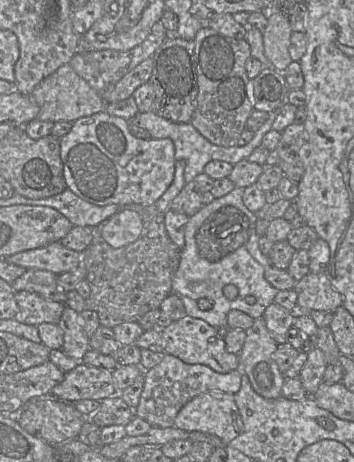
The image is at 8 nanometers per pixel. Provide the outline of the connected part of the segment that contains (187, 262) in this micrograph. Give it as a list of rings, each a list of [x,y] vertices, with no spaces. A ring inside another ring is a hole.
[[[235,187],[228,194],[219,198],[215,198],[209,204],[203,205],[202,208],[197,213],[189,217],[189,220],[187,222],[186,229],[185,229],[185,244],[184,244],[184,247],[181,249],[179,266],[172,280],[172,293],[176,293],[180,296],[186,315],[193,318],[201,319],[207,322],[209,325],[211,325],[214,328],[227,327],[227,315],[231,310],[240,310],[248,314],[249,316],[251,316],[253,319],[263,318],[265,310],[269,305],[274,303],[274,299],[279,291],[266,279],[265,277],[266,267],[260,264],[250,254],[246,246],[241,246],[236,251],[224,256],[218,262],[210,262],[202,258],[198,252],[198,247],[195,239],[196,232],[198,231],[202,223],[210,214],[217,211],[219,208],[223,206],[234,206],[238,208],[240,211],[242,211],[249,219],[250,229],[251,229],[250,225],[256,225],[255,224],[255,222],[257,222],[256,213],[250,211],[243,202],[244,189],[245,188]],[[229,284],[233,284],[238,288],[238,296],[234,300],[227,299],[223,293],[223,288]],[[247,296],[253,296],[255,298],[255,303],[254,304],[247,303],[246,302]],[[200,298],[206,298],[212,301],[212,308],[206,311],[202,311],[201,309],[199,309],[196,301]]]

